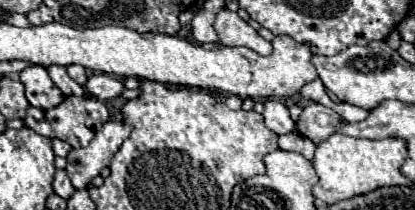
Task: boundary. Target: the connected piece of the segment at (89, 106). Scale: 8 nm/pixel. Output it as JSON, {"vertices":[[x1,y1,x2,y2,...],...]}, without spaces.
{"vertices":[[66,97,58,107,50,109,50,111,42,111,36,107,30,107,26,111,26,127,30,127,32,131,36,131,38,135,46,135,46,137,58,137,66,143,70,143,72,147,86,147,86,143,92,141,92,137,96,135,98,127,102,127,102,123,108,121,108,109,102,101,98,99,82,99,82,97]]}

